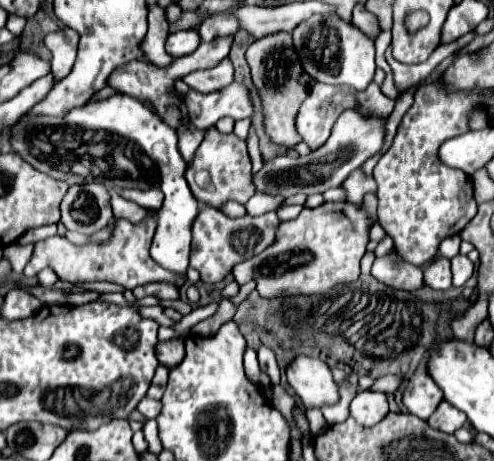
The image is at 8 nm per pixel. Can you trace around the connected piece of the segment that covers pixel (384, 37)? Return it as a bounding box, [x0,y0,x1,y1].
[374,31,392,74]

